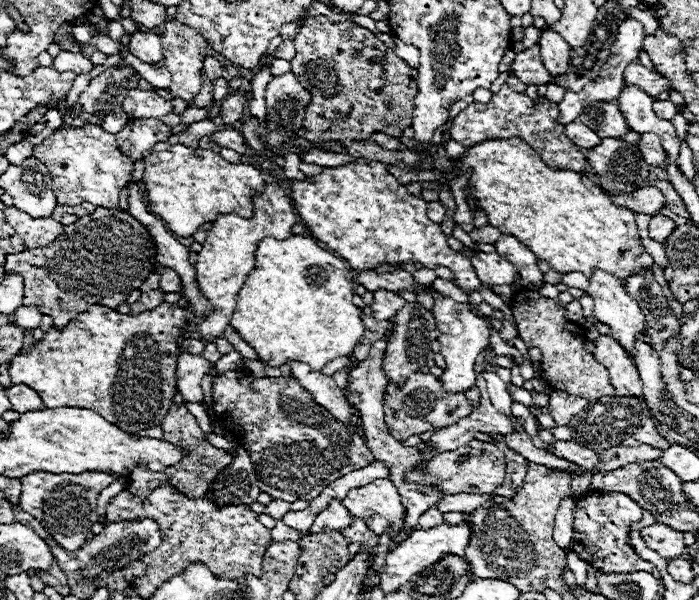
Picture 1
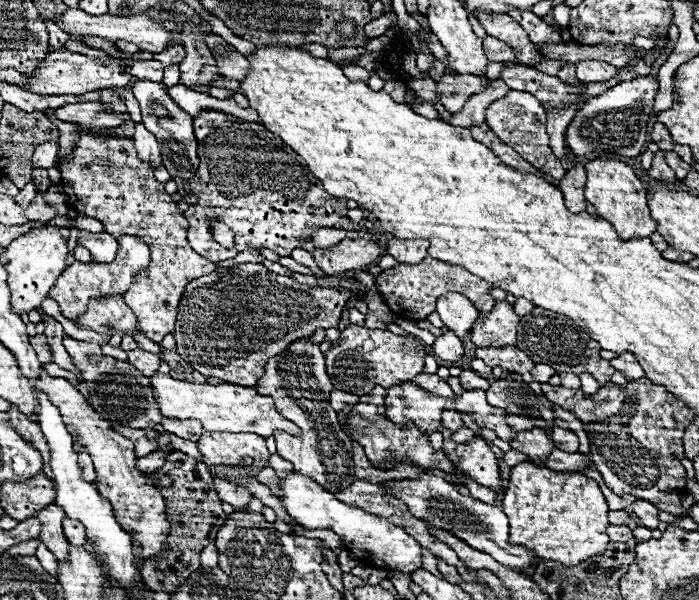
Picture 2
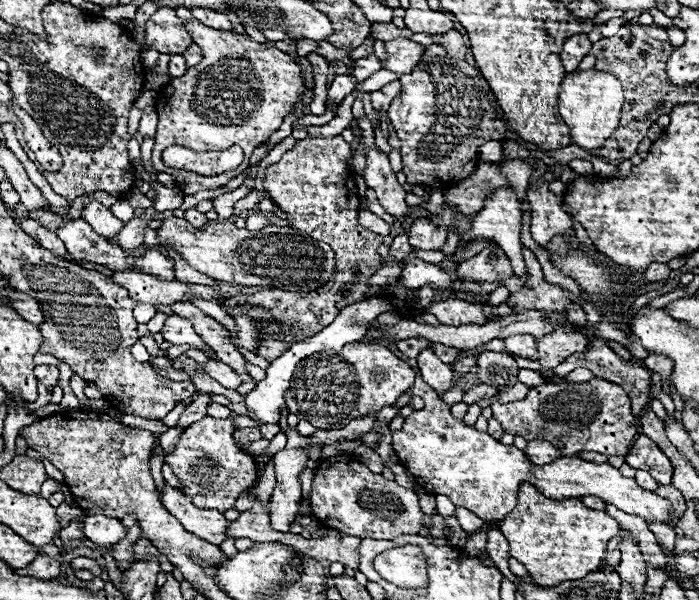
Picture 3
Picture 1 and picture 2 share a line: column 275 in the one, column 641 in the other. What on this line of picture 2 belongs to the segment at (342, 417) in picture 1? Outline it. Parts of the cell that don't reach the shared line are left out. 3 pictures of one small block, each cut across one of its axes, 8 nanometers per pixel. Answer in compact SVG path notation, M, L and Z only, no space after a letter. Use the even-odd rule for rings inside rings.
M622 352L618 358L610 360L610 364L612 364L618 372L622 372L624 376L628 376L630 380L638 380L638 378L644 376L644 370L640 368L636 356L630 354L630 352Z

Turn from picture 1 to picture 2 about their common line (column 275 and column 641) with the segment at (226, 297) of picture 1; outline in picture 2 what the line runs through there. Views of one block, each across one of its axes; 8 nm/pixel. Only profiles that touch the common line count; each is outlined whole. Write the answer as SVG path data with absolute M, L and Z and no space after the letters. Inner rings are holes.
M592 160L586 164L586 200L596 208L598 216L608 220L618 236L622 240L628 238L644 238L656 232L656 222L648 214L648 202L646 202L646 190L640 182L640 178L634 174L634 170L618 160Z

